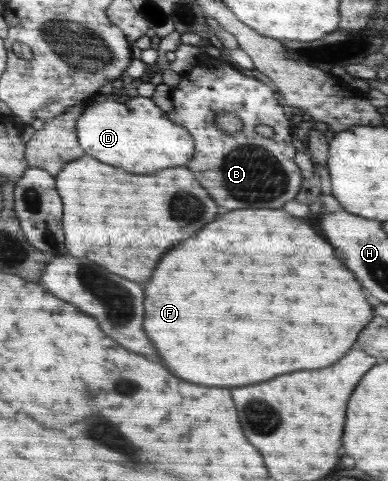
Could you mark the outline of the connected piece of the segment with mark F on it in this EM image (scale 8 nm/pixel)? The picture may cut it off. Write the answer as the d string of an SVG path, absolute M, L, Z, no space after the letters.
M240 209L220 215L220 219L216 219L216 223L210 223L204 231L200 231L200 235L188 239L188 243L180 243L176 251L168 251L168 255L164 255L164 263L160 263L160 271L156 271L156 279L148 283L148 335L152 335L152 343L160 347L160 355L174 375L210 387L240 387L240 385L268 381L272 377L300 369L328 367L350 351L356 337L370 321L372 321L372 307L366 303L366 297L354 273L348 271L334 257L334 247L312 225L304 223L298 217L288 215L282 209Z

